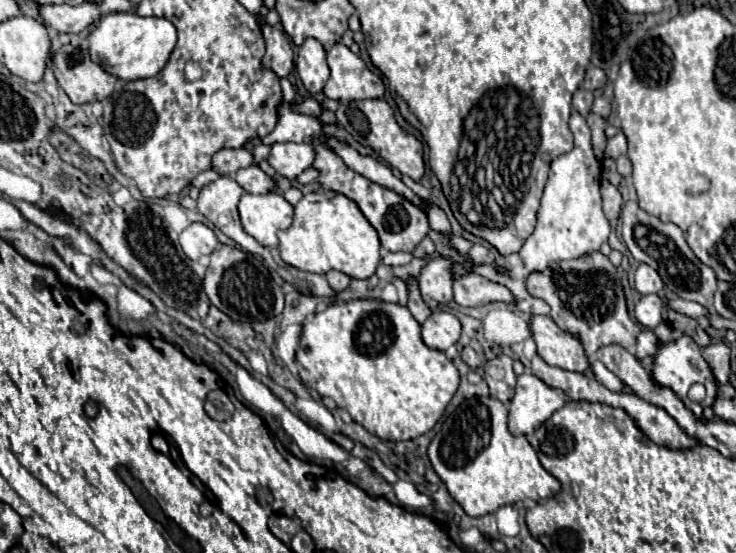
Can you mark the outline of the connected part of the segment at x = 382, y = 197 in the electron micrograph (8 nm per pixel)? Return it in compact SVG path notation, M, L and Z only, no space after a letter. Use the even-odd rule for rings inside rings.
M314 142L312 146L316 150L316 160L314 160L312 166L316 170L320 170L318 182L322 184L322 188L340 192L340 194L348 196L350 200L354 200L358 204L358 208L362 210L362 214L368 218L368 222L376 228L380 242L386 250L392 250L392 252L402 250L402 252L412 254L414 248L420 244L420 240L430 232L426 212L422 208L418 208L416 204L412 204L410 200L406 200L404 196L392 192L390 188L384 188L384 186L356 174L354 170L350 170L338 154L334 154L332 150L328 150L324 146L324 142Z

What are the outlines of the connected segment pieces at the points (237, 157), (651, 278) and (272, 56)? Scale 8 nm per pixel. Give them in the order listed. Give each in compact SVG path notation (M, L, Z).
M224 148L220 152L214 154L212 158L212 164L214 164L214 170L220 172L220 174L236 174L236 170L240 168L246 168L246 166L252 166L254 164L254 156L250 150L246 148Z
M640 264L636 270L636 278L634 278L634 286L640 294L656 294L664 288L658 272L654 268L650 268L648 264Z
M264 26L264 40L266 40L266 54L264 66L274 70L280 78L288 76L294 70L294 52L290 46L288 36L278 26Z

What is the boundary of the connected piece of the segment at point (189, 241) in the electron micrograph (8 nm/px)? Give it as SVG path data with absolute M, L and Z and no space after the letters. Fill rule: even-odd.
M194 222L180 234L180 244L188 258L198 260L200 256L210 254L218 246L218 238L206 224Z

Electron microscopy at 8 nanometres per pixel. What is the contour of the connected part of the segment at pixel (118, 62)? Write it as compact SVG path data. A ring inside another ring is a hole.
M118 12L104 16L88 36L90 56L106 72L120 80L138 80L156 76L168 62L176 46L176 28L166 18L142 18L134 12Z

